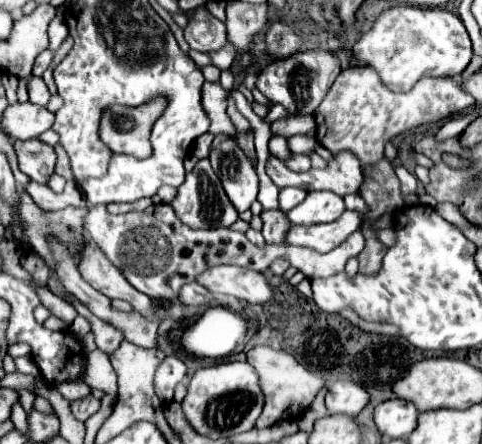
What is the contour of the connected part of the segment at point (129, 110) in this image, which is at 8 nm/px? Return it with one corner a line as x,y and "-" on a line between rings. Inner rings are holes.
163,99
151,101
151,105
141,107
111,105
101,115
99,123
101,141
113,153
127,153
139,159
149,157
151,155
149,133
159,113
163,113
163,105
165,105

